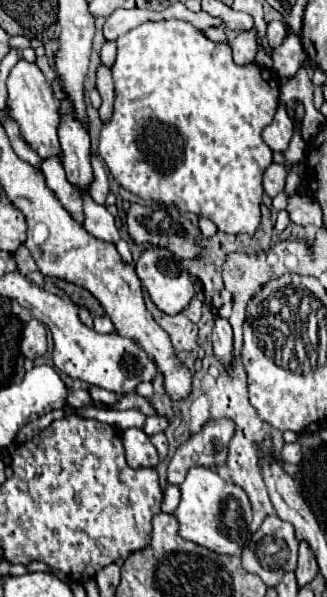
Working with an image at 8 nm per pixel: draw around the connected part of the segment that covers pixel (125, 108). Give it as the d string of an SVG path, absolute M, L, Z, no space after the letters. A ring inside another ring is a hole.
M150 20L140 24L138 28L130 30L128 34L120 36L116 40L118 44L118 56L112 66L114 76L114 114L108 124L102 126L100 132L100 156L104 158L110 174L114 180L128 192L140 196L142 200L154 200L162 204L174 204L180 210L192 212L196 216L210 218L218 230L232 232L232 234L254 234L254 230L260 224L260 204L262 204L262 174L272 164L272 150L262 140L262 130L272 122L274 112L278 108L278 74L266 68L260 68L256 64L248 66L236 66L232 60L232 50L228 44L216 44L208 40L198 28L194 28L186 20Z

